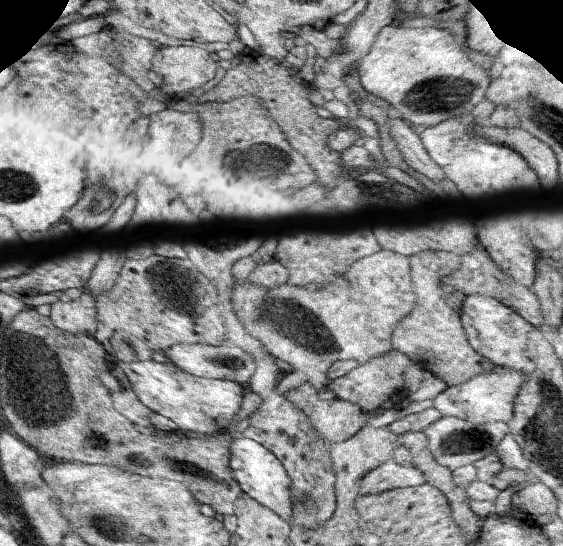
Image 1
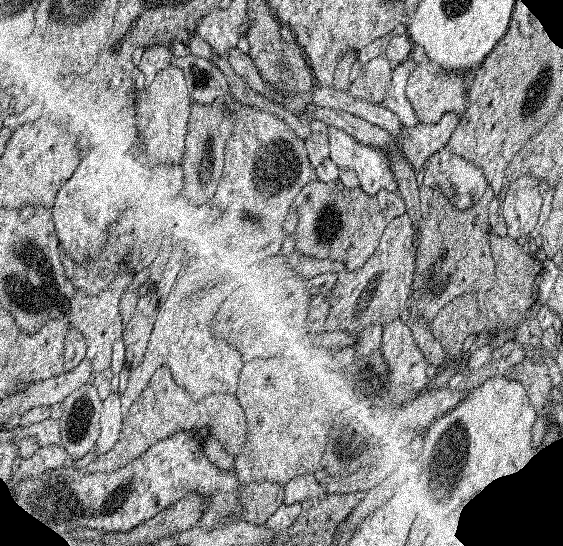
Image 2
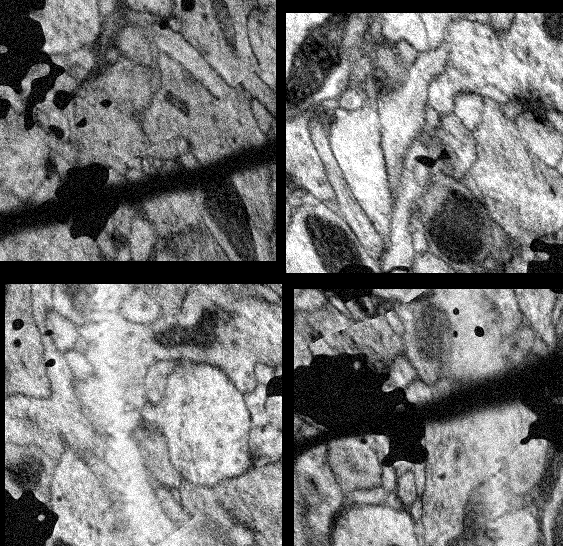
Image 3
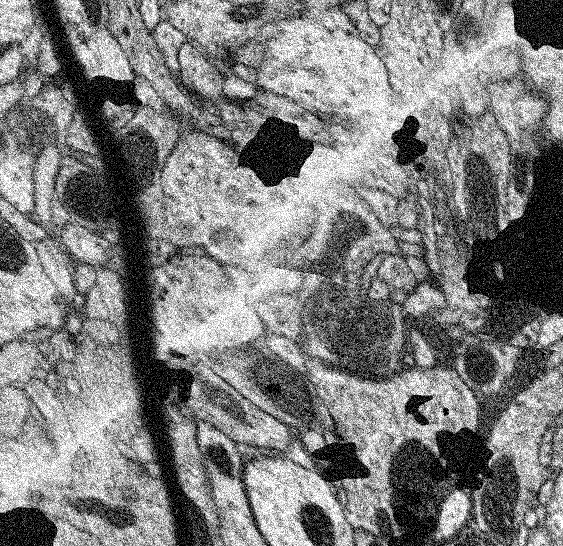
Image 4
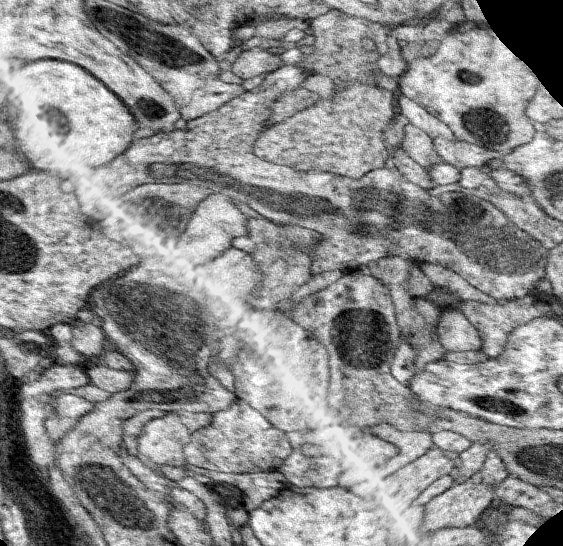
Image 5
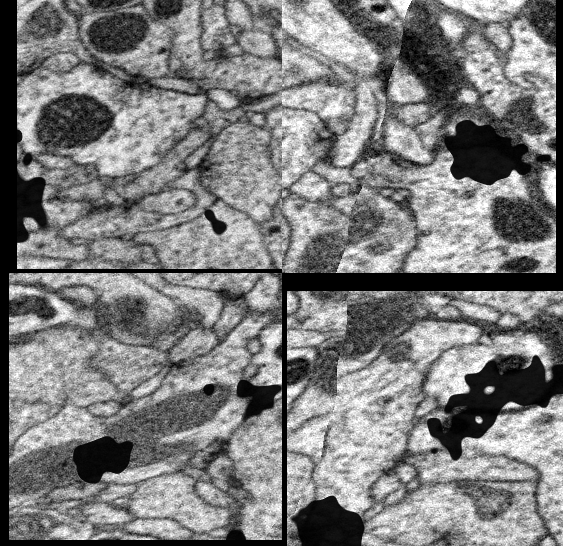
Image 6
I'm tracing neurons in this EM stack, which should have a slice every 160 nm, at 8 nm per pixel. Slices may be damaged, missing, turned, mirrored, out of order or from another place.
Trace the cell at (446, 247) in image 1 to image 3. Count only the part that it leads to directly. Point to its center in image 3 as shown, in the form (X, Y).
(532, 200)

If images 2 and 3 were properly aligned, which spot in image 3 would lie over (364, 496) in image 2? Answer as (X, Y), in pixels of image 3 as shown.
(424, 184)

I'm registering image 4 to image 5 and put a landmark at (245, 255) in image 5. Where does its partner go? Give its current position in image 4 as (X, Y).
(188, 306)

